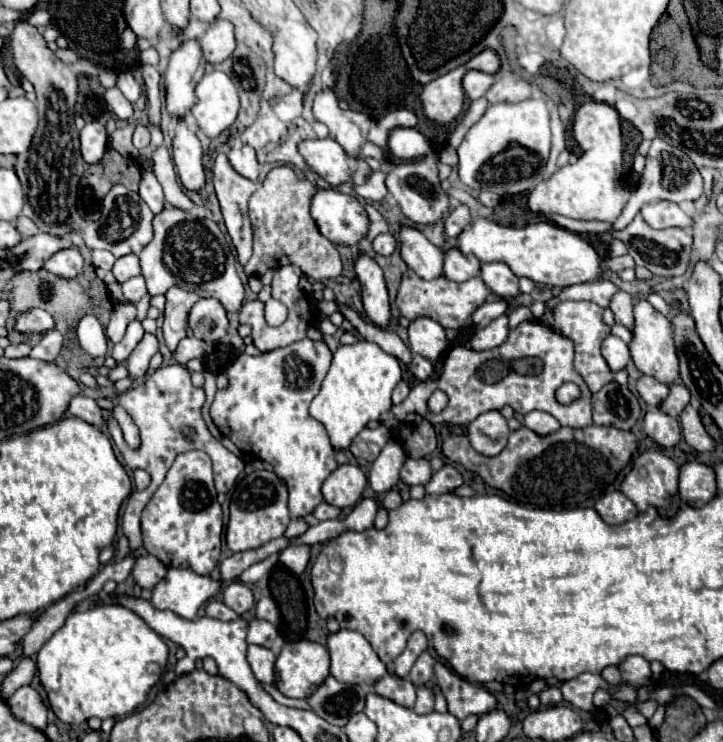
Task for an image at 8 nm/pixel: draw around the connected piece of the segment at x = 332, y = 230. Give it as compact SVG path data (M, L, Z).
M319 188L311 198L311 216L335 246L357 244L367 234L367 214L359 200L333 188Z

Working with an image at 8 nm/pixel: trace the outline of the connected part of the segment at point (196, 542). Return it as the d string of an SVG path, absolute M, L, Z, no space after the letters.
M191 450L177 456L163 484L143 510L141 530L145 550L157 556L167 568L187 568L203 576L211 574L221 554L223 510L217 502L211 460L205 452Z

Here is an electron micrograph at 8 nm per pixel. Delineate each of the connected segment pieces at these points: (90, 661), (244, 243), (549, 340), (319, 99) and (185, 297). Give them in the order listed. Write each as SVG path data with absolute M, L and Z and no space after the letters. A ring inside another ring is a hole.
M97 604L83 612L71 612L61 630L57 630L37 654L39 684L43 686L51 710L65 724L83 724L89 718L121 718L131 714L147 700L149 690L161 680L167 666L167 644L133 610L121 604Z
M219 154L213 166L213 184L221 204L227 232L235 244L237 258L245 266L251 258L251 224L247 216L247 202L259 188L259 182L243 178L233 170L225 154Z
M535 320L521 322L517 328L511 328L509 338L505 344L477 352L467 346L453 346L445 358L443 372L439 380L425 380L417 382L409 396L401 404L393 404L391 412L397 420L405 420L407 414L417 412L427 418L431 424L459 424L469 426L479 414L489 410L501 410L503 406L511 406L517 414L527 414L531 410L543 410L553 414L561 426L583 428L591 424L591 392L573 370L573 340L559 334L551 326ZM565 382L575 382L581 388L581 398L573 400L571 404L561 404L555 398L555 392ZM439 388L449 396L449 404L443 412L431 414L425 410L425 402L431 392Z
M323 88L319 94L315 94L313 116L315 120L327 124L329 136L333 136L345 148L347 154L359 156L361 148L367 142L367 132L371 124L369 116L361 112L357 114L341 110L333 88Z
M179 286L169 288L167 304L165 304L165 322L163 322L163 336L167 348L175 354L177 344L181 338L187 336L187 314L191 306L199 300L197 294L187 292Z

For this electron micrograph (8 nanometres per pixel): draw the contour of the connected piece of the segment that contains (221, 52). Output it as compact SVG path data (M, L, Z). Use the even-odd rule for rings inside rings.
M215 20L201 38L201 48L207 62L211 64L219 64L227 60L235 50L233 24L229 20Z

